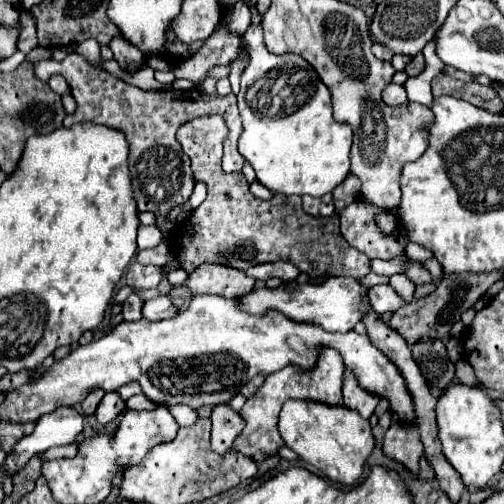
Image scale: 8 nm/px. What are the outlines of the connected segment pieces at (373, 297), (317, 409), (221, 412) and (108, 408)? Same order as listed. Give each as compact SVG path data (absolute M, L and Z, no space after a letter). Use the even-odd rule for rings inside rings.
M373 285L373 287L369 287L367 297L371 301L371 307L379 315L383 315L387 311L397 311L401 305L405 305L391 285Z
M289 399L279 413L279 435L303 461L329 475L333 481L353 485L361 477L363 465L375 447L371 425L357 411L343 405L323 405L319 401Z
M229 403L213 405L211 407L211 421L213 421L211 449L215 453L223 455L233 445L235 437L241 433L245 421L241 421L241 415Z
M111 391L111 393L107 393L107 395L101 399L101 403L99 403L97 411L95 411L95 417L97 417L97 421L99 421L101 425L107 425L107 423L113 421L121 411L125 411L125 401L121 399L121 395L119 395L117 391Z

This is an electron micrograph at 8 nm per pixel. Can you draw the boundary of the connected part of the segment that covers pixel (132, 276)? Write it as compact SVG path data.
M133 263L133 265L129 265L125 277L127 277L127 285L133 289L139 289L139 291L155 289L163 277L163 267Z

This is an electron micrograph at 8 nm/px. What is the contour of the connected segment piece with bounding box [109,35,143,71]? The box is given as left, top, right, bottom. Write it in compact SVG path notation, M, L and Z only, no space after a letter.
M121 35L113 37L113 41L109 43L109 47L111 47L113 55L115 55L115 61L117 61L123 69L135 71L137 65L141 63L141 59L137 59L137 57L143 57L143 55L137 51L137 47L133 47L133 45L131 45L129 41L125 41Z

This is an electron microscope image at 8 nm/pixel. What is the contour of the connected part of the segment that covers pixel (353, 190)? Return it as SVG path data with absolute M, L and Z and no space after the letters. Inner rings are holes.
M349 173L347 179L333 191L333 201L335 201L337 211L343 209L347 203L353 203L357 199L359 191L361 191L359 177L353 177L353 173Z

